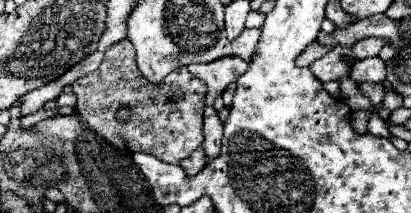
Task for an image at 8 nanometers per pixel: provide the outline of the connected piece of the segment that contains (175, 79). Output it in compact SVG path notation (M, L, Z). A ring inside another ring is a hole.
M119 40L109 46L105 60L99 64L97 72L83 76L73 84L77 96L77 112L81 118L109 140L115 148L133 154L145 152L157 156L161 162L179 164L203 142L203 108L205 108L205 84L197 80L187 68L175 68L161 84L151 84L143 78L135 64L135 50L129 40ZM179 90L181 102L173 108L165 106L165 100ZM121 108L129 110L127 120L117 120Z

